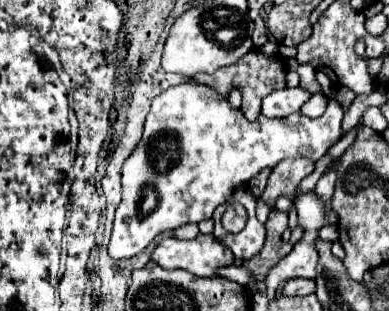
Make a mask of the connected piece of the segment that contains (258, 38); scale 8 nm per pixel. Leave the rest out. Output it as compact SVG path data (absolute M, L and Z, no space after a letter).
M255 18L255 30L253 30L253 42L255 46L261 46L265 44L269 38L267 38L267 28L265 28L265 22L261 18Z

